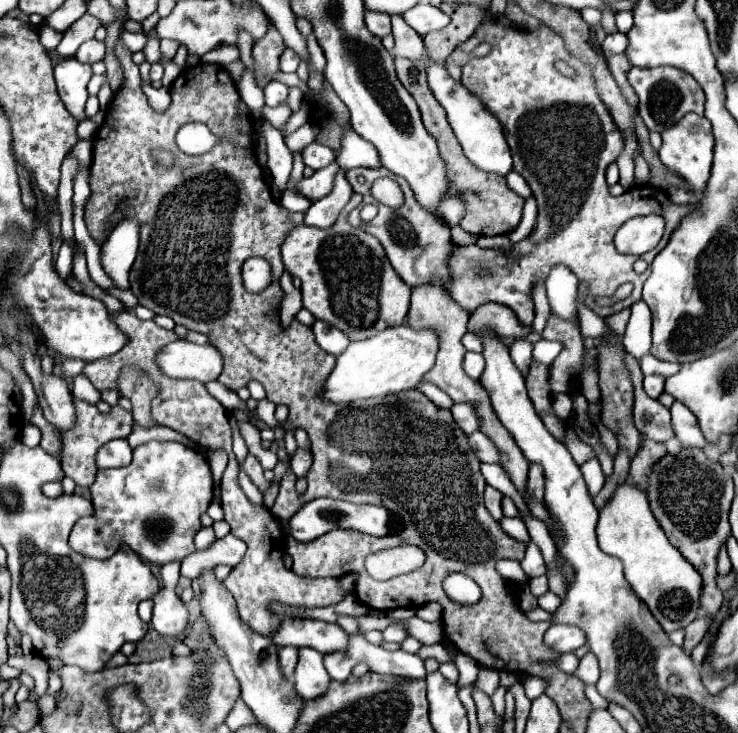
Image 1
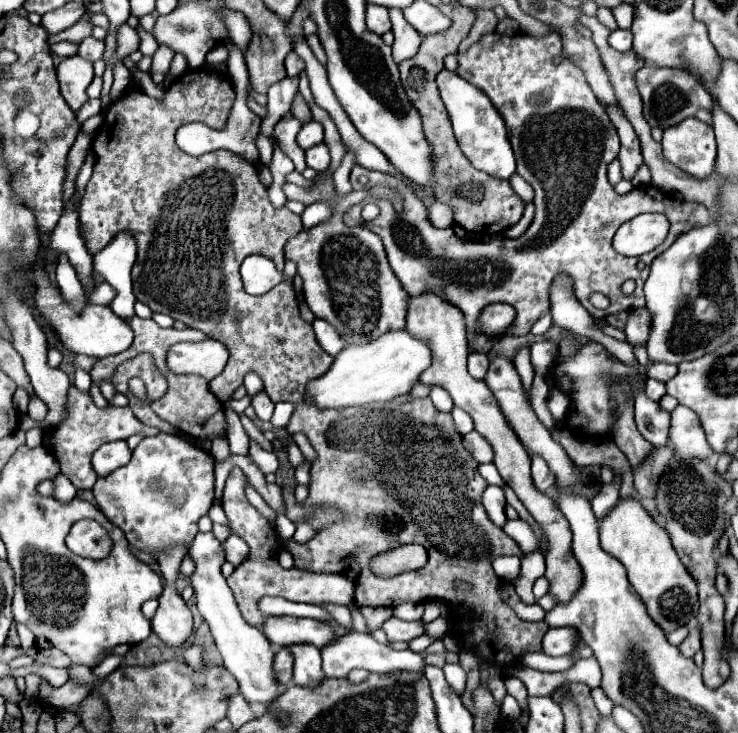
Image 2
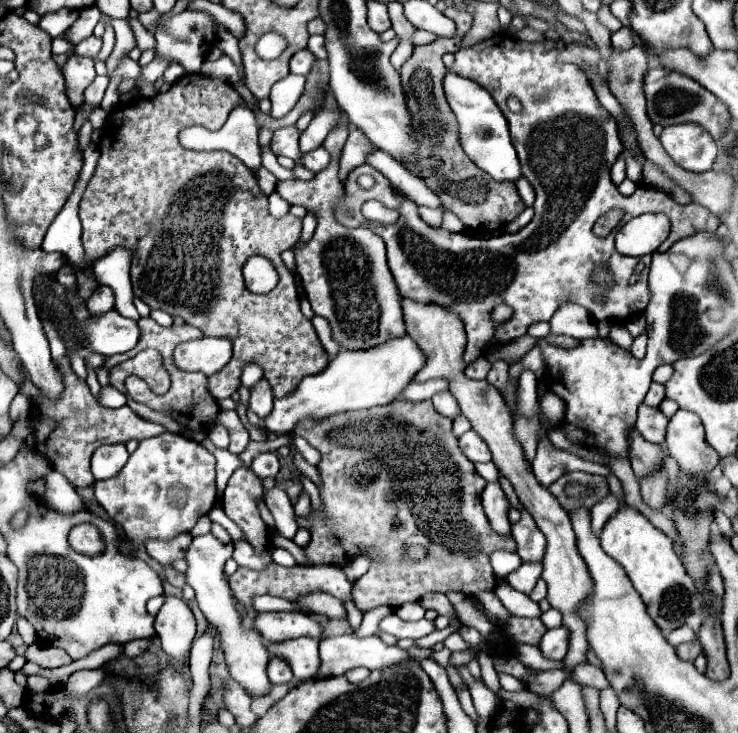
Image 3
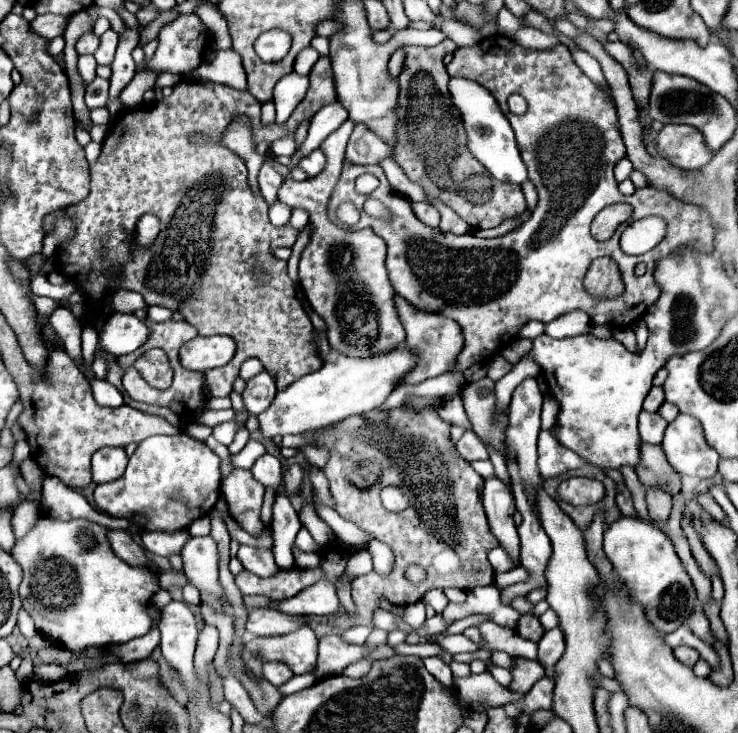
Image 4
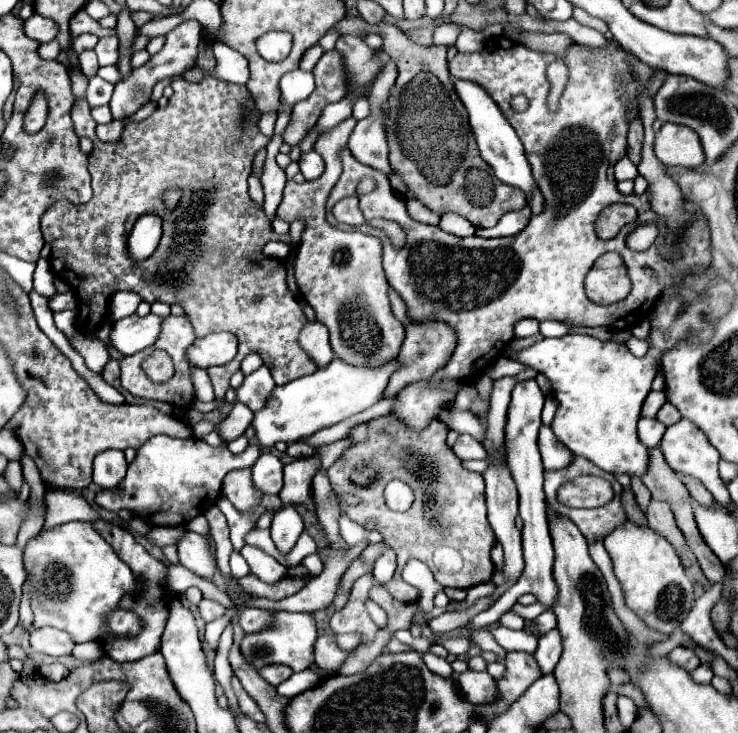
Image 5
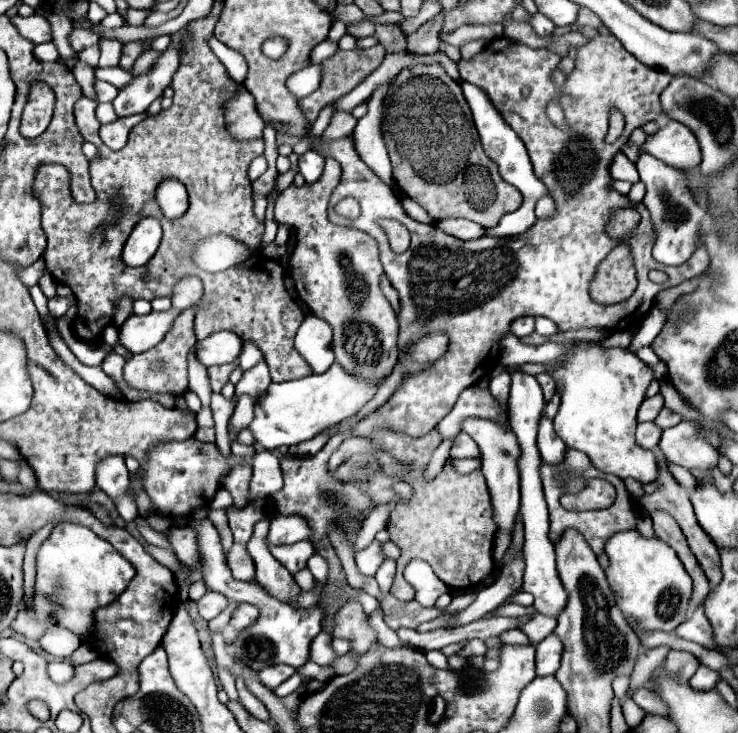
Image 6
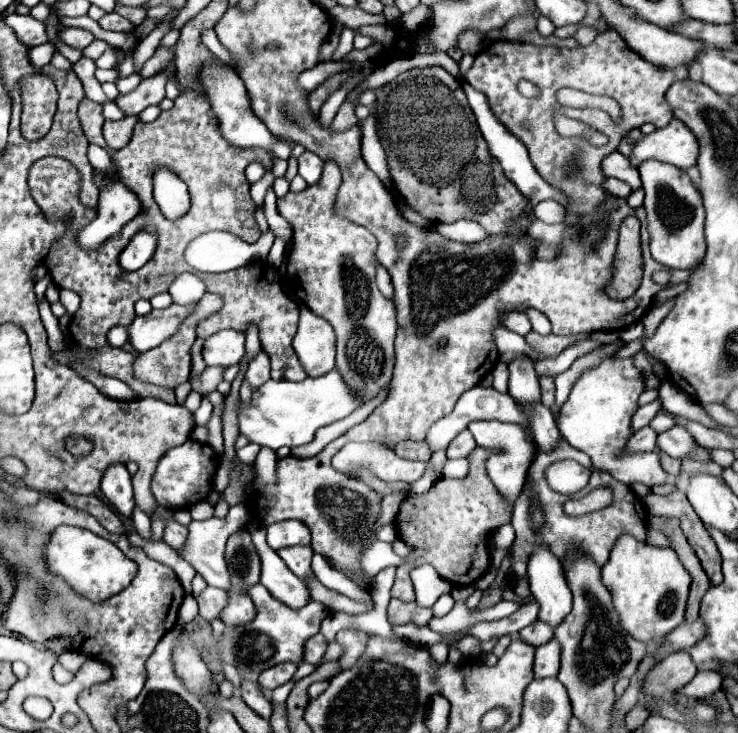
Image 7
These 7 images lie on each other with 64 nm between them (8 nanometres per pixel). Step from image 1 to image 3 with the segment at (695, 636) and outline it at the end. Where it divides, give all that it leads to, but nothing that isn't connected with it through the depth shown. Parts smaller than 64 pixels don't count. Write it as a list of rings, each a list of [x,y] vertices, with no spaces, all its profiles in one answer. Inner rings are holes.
[[[686,642],[686,644],[680,644],[676,648],[676,652],[682,660],[694,660],[702,652],[702,646],[700,646],[700,642]]]

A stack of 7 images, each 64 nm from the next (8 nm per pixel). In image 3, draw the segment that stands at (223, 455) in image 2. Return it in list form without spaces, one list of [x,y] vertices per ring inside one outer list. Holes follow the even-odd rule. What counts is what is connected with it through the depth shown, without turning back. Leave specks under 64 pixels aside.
[[[216,424],[214,426],[214,430],[210,430],[208,432],[208,438],[212,440],[212,444],[216,446],[216,448],[222,448],[222,450],[226,450],[228,448],[228,430],[224,428],[224,426],[220,426],[220,424]]]

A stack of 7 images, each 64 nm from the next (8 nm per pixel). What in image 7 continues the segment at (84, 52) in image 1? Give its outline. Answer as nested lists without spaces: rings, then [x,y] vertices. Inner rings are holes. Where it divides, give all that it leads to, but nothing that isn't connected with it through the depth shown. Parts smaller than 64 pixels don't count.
[[[64,28],[64,30],[60,32],[60,38],[62,38],[62,42],[66,42],[68,46],[78,48],[78,50],[84,50],[84,48],[94,40],[92,32],[80,30],[80,28]]]

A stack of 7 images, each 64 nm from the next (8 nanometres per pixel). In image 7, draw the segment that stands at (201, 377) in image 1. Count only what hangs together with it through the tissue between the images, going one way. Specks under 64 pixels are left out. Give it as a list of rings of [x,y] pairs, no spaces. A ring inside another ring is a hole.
[[[222,330],[206,338],[202,356],[208,366],[232,366],[238,364],[244,354],[244,334],[236,330]]]

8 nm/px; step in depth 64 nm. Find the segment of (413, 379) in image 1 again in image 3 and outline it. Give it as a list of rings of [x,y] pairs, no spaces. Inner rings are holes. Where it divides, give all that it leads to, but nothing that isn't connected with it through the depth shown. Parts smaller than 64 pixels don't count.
[[[406,334],[398,338],[390,338],[376,348],[366,350],[340,350],[326,370],[314,376],[306,376],[296,392],[274,400],[272,414],[264,420],[268,432],[284,432],[290,434],[294,424],[300,420],[312,416],[312,418],[324,418],[346,410],[360,410],[360,408],[372,408],[380,404],[390,404],[396,400],[396,396],[412,382],[416,372],[422,370],[426,364],[424,350]]]

